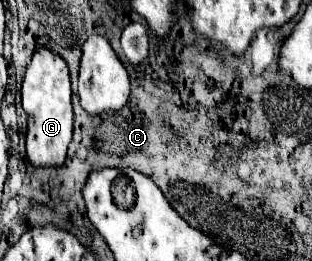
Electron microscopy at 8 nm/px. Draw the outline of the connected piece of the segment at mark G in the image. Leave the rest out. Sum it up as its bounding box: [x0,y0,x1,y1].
[22,48,72,168]

